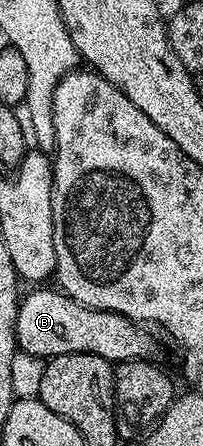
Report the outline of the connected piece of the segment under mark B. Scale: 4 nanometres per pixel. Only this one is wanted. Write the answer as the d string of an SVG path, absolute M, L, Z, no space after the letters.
M47 285L24 294L19 300L19 312L17 313L17 347L18 350L32 354L33 357L44 361L55 358L56 355L68 355L69 353L89 353L102 359L108 359L111 364L129 363L132 361L151 361L156 358L159 351L159 343L150 335L148 328L142 323L125 317L121 313L112 311L98 311L92 307L81 305L76 299L71 299L63 294L62 290L50 291Z

